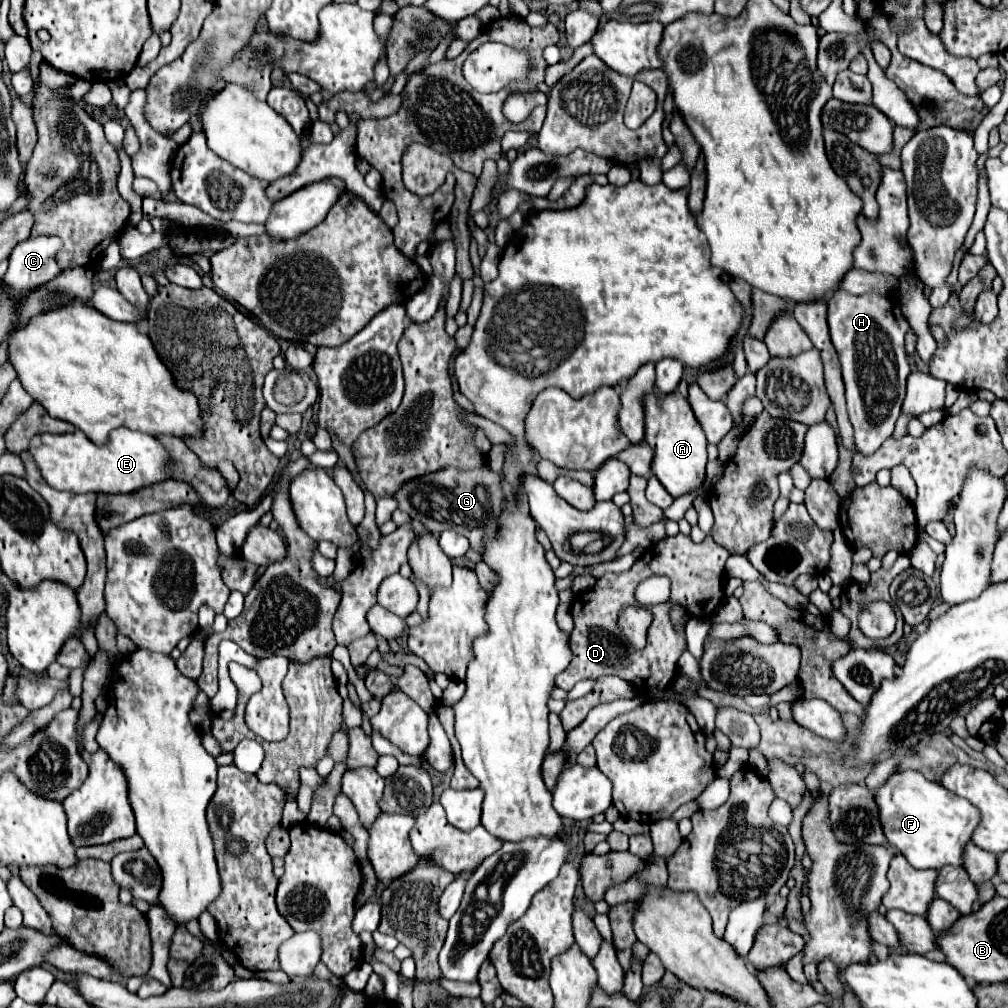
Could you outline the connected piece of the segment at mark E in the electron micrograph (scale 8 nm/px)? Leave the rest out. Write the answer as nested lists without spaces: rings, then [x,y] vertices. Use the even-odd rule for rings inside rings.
[[[126,427],[116,429],[108,445],[102,447],[94,445],[82,431],[70,435],[36,435],[30,443],[30,453],[50,487],[72,493],[134,493],[152,483],[168,481],[172,465],[170,453],[156,437]]]

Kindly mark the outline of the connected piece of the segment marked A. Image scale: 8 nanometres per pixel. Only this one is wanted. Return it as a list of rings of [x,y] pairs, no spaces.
[[[646,395],[644,399],[646,411],[646,443],[654,449],[652,473],[658,481],[670,491],[676,499],[680,495],[696,491],[706,479],[706,435],[694,417],[690,403],[680,395]]]

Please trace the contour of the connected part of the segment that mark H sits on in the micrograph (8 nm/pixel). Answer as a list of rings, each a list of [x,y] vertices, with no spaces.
[[[836,293],[828,303],[828,327],[842,365],[842,377],[846,385],[846,405],[848,405],[850,423],[854,427],[854,445],[862,455],[872,455],[894,433],[894,423],[900,415],[906,377],[910,373],[910,363],[908,363],[910,359],[904,351],[904,335],[910,329],[910,325],[904,319],[900,305],[894,297],[876,295],[876,293],[868,293],[862,297],[850,293]]]

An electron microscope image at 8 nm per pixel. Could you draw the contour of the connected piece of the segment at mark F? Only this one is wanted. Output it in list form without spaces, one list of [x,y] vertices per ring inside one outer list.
[[[920,771],[892,773],[888,781],[876,791],[880,807],[880,821],[884,835],[912,867],[916,869],[942,869],[944,865],[962,865],[964,849],[972,841],[972,833],[980,821],[978,809],[940,783],[928,781]]]

